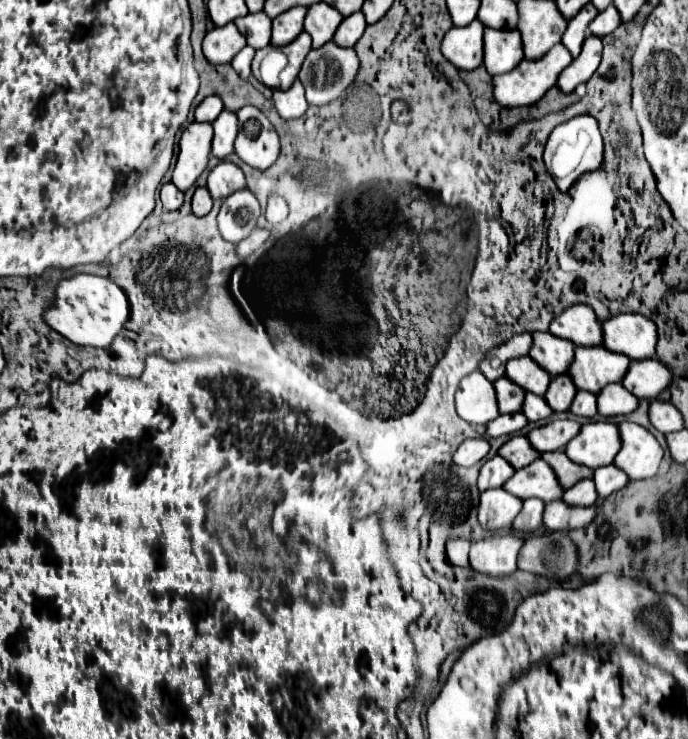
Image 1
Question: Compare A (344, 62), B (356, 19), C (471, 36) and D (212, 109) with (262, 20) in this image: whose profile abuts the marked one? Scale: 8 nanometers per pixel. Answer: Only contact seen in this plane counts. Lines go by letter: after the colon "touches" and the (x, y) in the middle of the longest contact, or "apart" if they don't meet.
A: apart
B: apart
C: apart
D: apart

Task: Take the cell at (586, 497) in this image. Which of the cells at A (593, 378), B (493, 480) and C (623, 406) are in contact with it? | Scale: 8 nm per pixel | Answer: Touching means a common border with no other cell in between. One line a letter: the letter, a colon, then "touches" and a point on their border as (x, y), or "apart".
A: apart
B: apart
C: apart

